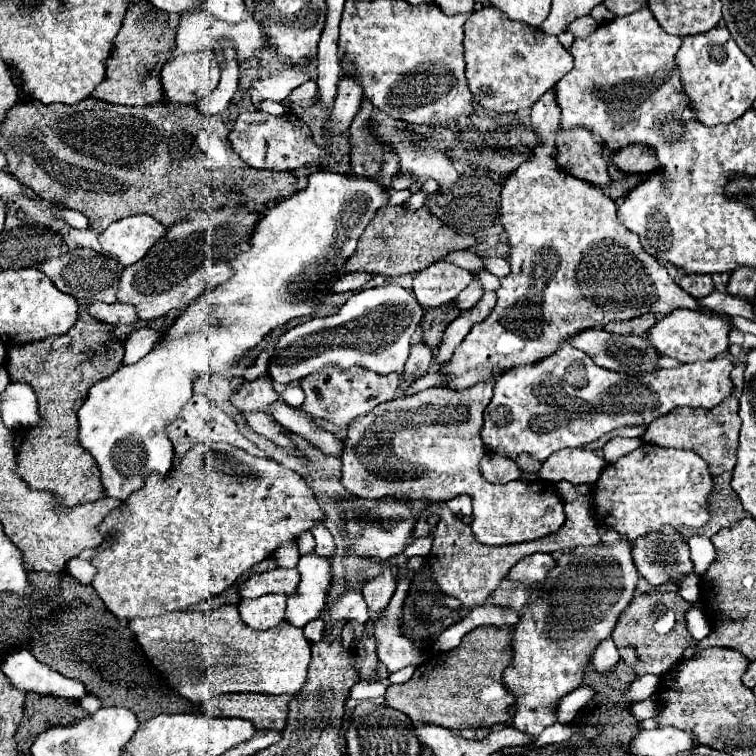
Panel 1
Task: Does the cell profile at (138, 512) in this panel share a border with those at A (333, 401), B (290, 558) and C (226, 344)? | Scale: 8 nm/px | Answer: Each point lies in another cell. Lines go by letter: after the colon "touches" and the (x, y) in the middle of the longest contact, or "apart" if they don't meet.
A: apart
B: touches (280, 546)
C: touches (146, 476)

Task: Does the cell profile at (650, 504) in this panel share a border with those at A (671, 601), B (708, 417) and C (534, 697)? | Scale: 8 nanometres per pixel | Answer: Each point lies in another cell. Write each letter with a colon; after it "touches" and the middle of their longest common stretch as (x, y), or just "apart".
A: apart
B: touches (684, 448)
C: touches (626, 538)

